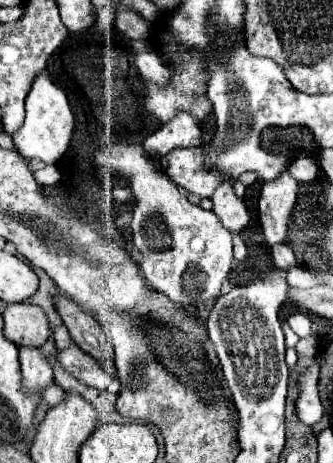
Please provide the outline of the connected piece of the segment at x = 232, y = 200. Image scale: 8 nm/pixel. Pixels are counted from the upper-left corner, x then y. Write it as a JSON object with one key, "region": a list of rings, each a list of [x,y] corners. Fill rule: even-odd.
{"region":[[[224,178],[210,200],[214,202],[214,214],[220,218],[222,226],[232,234],[240,234],[248,226],[250,214],[244,202],[234,194],[234,182],[232,178]]]}

